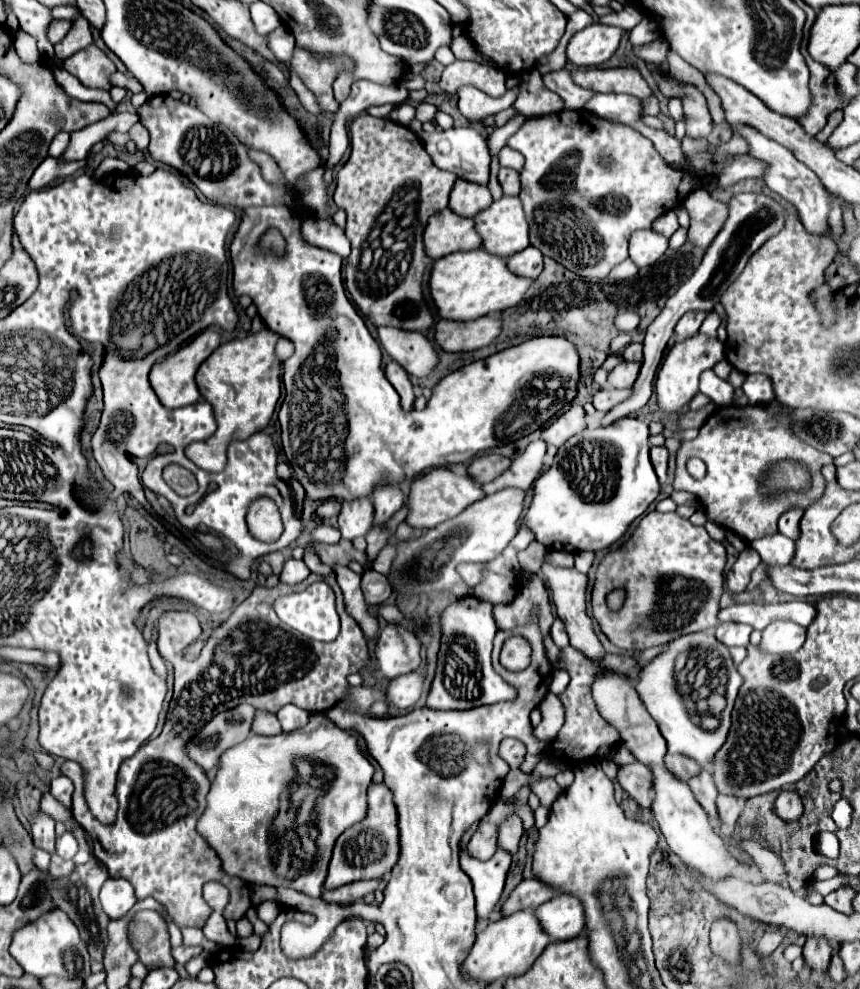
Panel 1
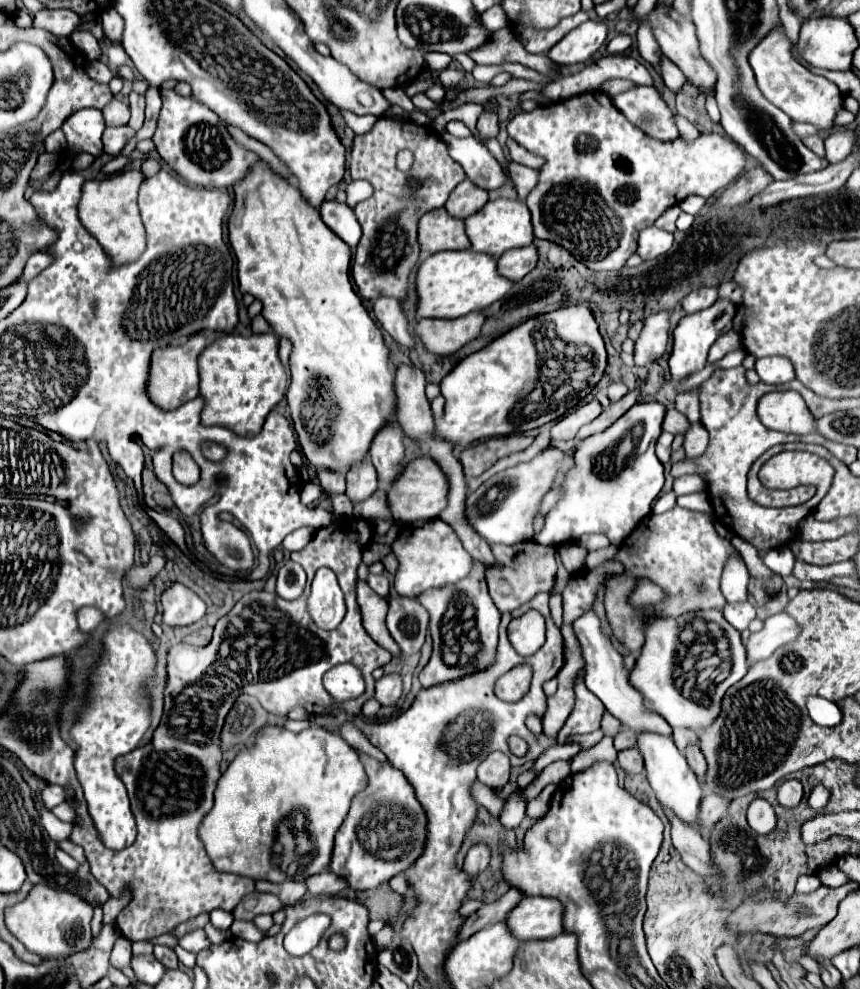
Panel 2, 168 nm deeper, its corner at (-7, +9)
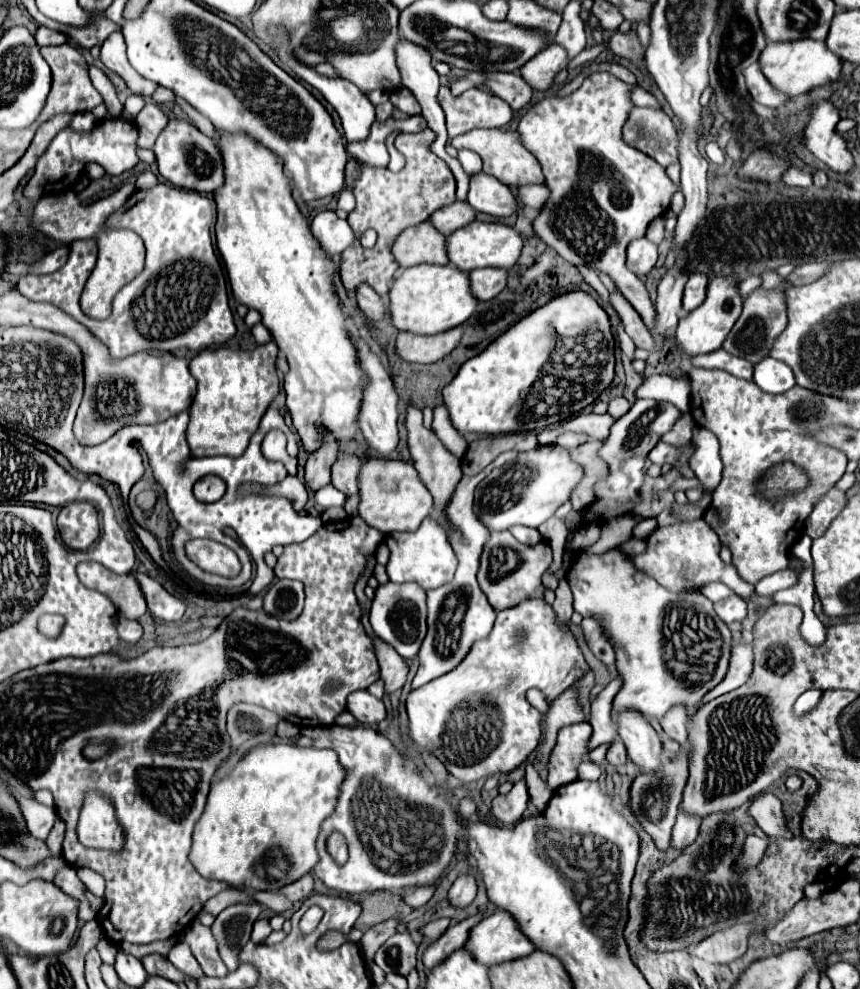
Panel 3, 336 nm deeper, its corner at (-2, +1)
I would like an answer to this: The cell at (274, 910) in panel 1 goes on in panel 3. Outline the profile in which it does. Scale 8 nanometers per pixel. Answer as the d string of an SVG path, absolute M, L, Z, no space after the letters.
M231 905L223 909L215 923L211 925L213 937L219 945L219 955L229 971L235 971L239 967L239 953L243 945L251 937L251 927L257 921L261 913L261 905Z

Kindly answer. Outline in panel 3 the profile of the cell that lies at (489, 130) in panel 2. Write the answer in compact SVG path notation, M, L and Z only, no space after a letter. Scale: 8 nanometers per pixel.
M463 149L463 151L459 151L457 159L459 159L459 163L461 163L463 171L467 173L467 177L477 175L477 173L481 171L481 159L479 159L479 155L475 155L475 153L471 153L471 151Z

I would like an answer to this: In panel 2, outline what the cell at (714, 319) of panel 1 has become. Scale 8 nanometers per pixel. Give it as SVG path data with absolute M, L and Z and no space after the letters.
M724 281L724 283L718 285L718 297L740 305L740 289L736 289L732 281Z

